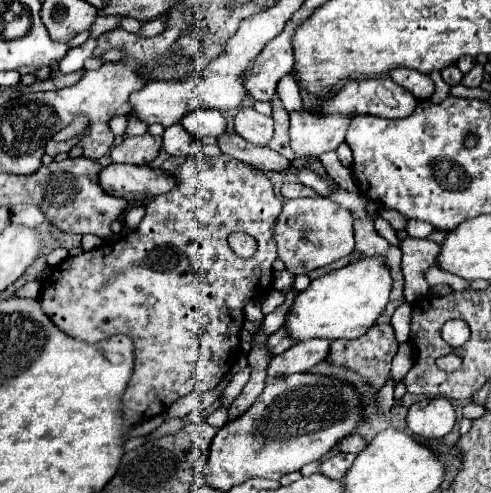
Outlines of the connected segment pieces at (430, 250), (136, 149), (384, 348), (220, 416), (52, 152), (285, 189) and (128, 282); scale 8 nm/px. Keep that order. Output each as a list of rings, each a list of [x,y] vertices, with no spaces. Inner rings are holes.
[[[410,236],[402,240],[400,250],[402,250],[402,274],[404,274],[406,302],[414,304],[414,300],[418,300],[418,294],[424,296],[428,292],[424,272],[436,266],[440,248],[442,246],[432,240],[416,240]]]
[[[126,136],[118,146],[112,148],[110,158],[112,162],[122,162],[122,164],[138,164],[144,166],[152,162],[162,148],[162,136]]]
[[[374,324],[366,336],[354,340],[334,340],[328,360],[344,364],[366,376],[374,390],[386,384],[390,362],[398,350],[392,324]]]
[[[218,408],[214,414],[210,414],[206,418],[206,422],[212,424],[212,426],[216,426],[216,428],[222,428],[228,422],[228,408]]]
[[[76,136],[74,140],[67,140],[63,142],[49,140],[45,147],[45,153],[54,158],[56,155],[60,154],[60,152],[70,152],[70,148],[72,148],[76,142],[78,142],[78,136]]]
[[[286,182],[286,184],[282,184],[282,198],[286,198],[286,200],[290,200],[290,198],[312,198],[312,196],[320,196],[314,188],[308,188],[308,186],[304,186],[304,184],[290,184],[290,182]]]
[[[220,154],[220,156],[214,156],[214,158],[206,158],[206,156],[190,156],[186,162],[182,162],[180,166],[176,166],[176,170],[172,172],[174,176],[174,182],[176,186],[166,192],[166,194],[160,194],[160,196],[154,196],[148,204],[146,204],[146,216],[142,218],[140,226],[130,232],[124,240],[118,240],[118,242],[112,242],[110,246],[108,244],[102,244],[100,248],[94,248],[90,252],[84,252],[80,256],[74,256],[74,258],[66,258],[62,264],[58,264],[56,268],[52,268],[50,276],[44,280],[44,286],[42,286],[42,294],[40,294],[40,300],[42,300],[42,308],[44,312],[54,320],[54,324],[58,324],[58,328],[62,328],[66,334],[78,338],[78,340],[84,340],[84,342],[98,342],[98,340],[104,340],[112,334],[128,334],[134,342],[134,352],[136,352],[136,362],[134,362],[134,374],[130,378],[130,384],[122,396],[122,410],[124,410],[124,416],[130,424],[138,424],[142,420],[148,420],[148,418],[154,418],[162,412],[166,412],[170,408],[170,404],[194,390],[214,390],[222,380],[224,376],[230,372],[230,368],[234,366],[234,362],[238,360],[240,356],[240,330],[244,326],[244,306],[252,300],[264,300],[268,296],[268,290],[272,288],[272,282],[274,282],[274,272],[272,272],[272,264],[274,260],[278,258],[276,254],[276,248],[274,248],[274,242],[272,242],[272,226],[274,226],[274,220],[278,216],[278,212],[282,210],[282,200],[276,198],[274,194],[274,186],[270,182],[270,178],[266,176],[266,172],[260,172],[258,168],[252,168],[248,164],[242,164],[240,160],[234,160],[232,156],[226,156],[226,154]],[[232,232],[246,232],[246,234],[252,234],[252,238],[258,242],[258,250],[254,256],[250,258],[242,258],[238,254],[234,254],[234,250],[228,246],[228,236]]]

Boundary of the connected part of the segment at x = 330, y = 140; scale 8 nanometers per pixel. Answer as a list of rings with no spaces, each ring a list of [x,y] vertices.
[[[390,78],[350,80],[330,98],[324,98],[320,106],[310,110],[290,112],[290,146],[296,158],[306,158],[306,156],[318,158],[324,152],[336,150],[344,142],[346,130],[356,116],[380,116],[386,120],[400,120],[410,116],[416,104],[418,104],[416,96],[410,90],[392,82]]]

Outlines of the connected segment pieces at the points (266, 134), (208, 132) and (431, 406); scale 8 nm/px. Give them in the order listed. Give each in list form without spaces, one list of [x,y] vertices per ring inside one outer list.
[[[242,108],[234,118],[234,132],[252,144],[268,146],[272,138],[272,124],[270,116],[258,114],[254,108]]]
[[[196,110],[182,118],[182,126],[196,138],[220,136],[226,130],[226,120],[218,110]]]
[[[422,398],[410,406],[406,424],[420,438],[442,438],[454,428],[456,414],[446,398]]]

